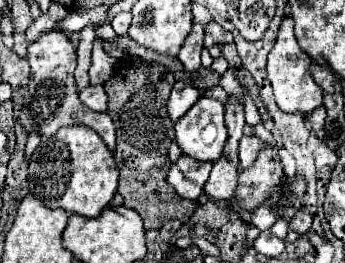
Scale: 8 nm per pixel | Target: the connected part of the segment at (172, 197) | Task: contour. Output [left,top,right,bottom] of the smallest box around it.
[105,63,197,229]

